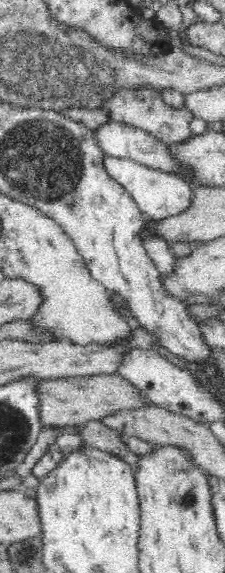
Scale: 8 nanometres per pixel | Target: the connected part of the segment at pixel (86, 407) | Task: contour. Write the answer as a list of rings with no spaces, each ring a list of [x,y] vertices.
[[[90,375],[35,381],[33,391],[37,398],[39,421],[42,427],[70,427],[88,420],[102,419],[111,412],[138,405],[144,397],[133,386],[117,375]]]

